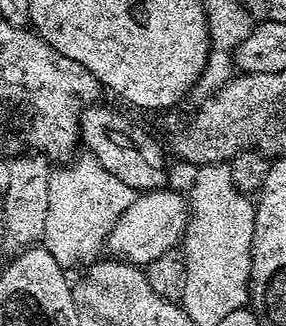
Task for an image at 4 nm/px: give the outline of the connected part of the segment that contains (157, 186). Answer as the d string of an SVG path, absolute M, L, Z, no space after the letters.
M88 105L79 117L79 133L82 146L88 147L90 154L117 181L125 181L129 189L137 193L158 191L166 188L167 159L163 147L143 127L138 127L127 115L104 105Z

